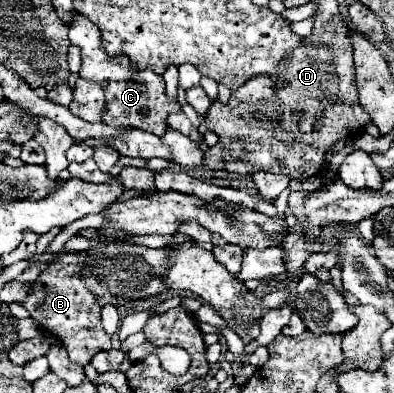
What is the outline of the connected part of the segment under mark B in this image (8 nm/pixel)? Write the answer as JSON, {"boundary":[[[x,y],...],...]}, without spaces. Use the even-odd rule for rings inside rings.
{"boundary":[[[49,267],[39,273],[31,285],[31,293],[21,305],[29,311],[29,317],[39,323],[41,331],[55,337],[67,349],[69,359],[79,365],[87,365],[97,351],[113,347],[111,335],[107,335],[101,325],[99,299],[87,289],[83,275],[69,275],[65,269]]]}

